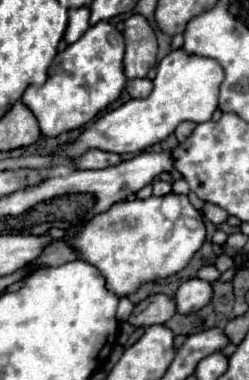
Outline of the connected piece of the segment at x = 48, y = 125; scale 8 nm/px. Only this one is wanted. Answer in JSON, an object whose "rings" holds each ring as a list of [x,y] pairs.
{"rings":[[[98,22],[96,26],[90,26],[78,42],[60,52],[50,66],[46,84],[28,86],[22,96],[22,102],[32,110],[32,114],[36,114],[42,134],[58,136],[62,132],[78,130],[84,124],[92,122],[96,114],[102,112],[108,104],[112,104],[126,84],[122,58],[124,38],[108,22]]]}

